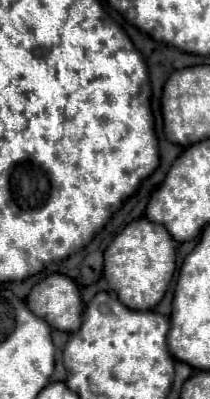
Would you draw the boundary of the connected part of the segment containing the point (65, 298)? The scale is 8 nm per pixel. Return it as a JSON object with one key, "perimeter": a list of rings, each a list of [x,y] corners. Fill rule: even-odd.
{"perimeter":[[[46,276],[30,290],[26,304],[36,316],[42,316],[56,330],[76,332],[80,328],[82,298],[78,286],[68,276]]]}

